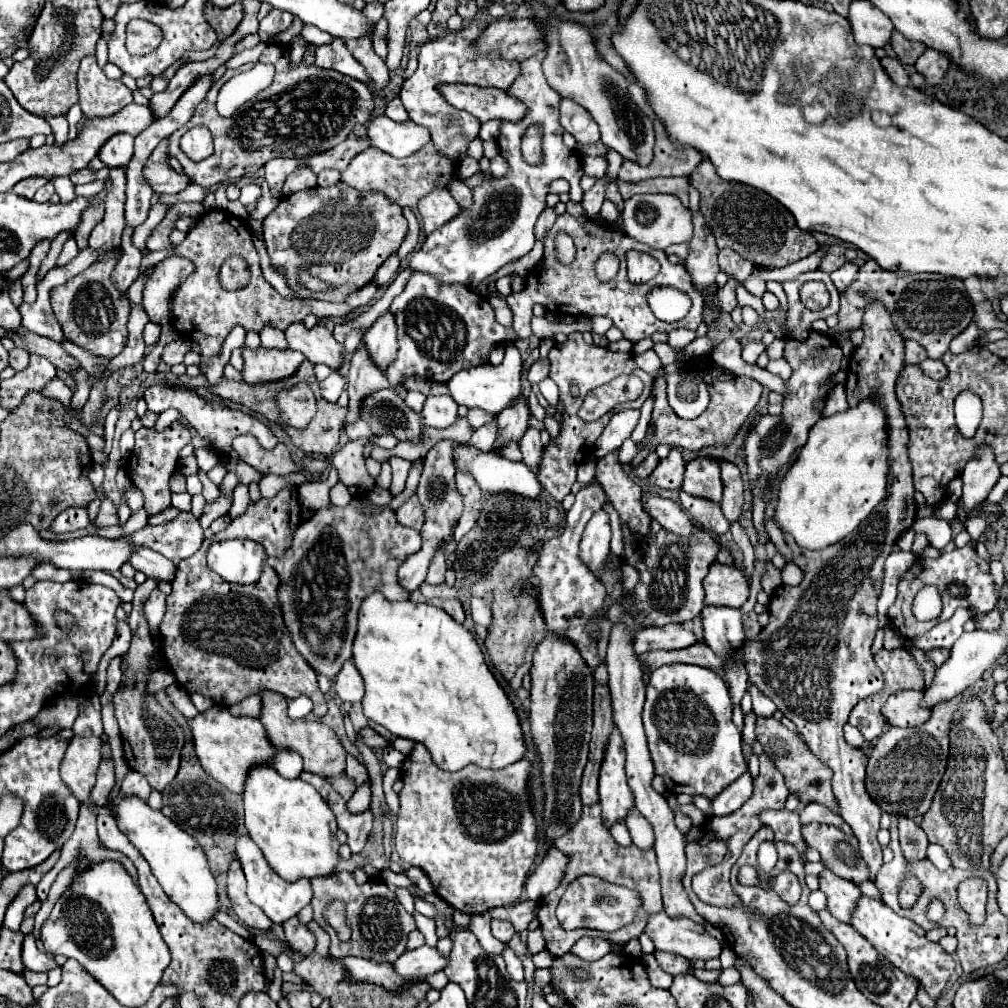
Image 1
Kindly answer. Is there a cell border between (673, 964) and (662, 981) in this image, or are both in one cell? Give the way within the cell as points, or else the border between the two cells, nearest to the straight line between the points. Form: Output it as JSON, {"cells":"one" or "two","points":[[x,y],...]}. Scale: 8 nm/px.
{"cells":"two","points":[[654,956],[658,966],[664,972],[674,977]]}

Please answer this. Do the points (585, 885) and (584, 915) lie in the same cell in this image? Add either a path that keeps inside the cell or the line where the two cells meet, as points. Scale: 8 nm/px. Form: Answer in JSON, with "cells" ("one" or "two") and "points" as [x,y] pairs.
{"cells":"one","points":[[585,905]]}

